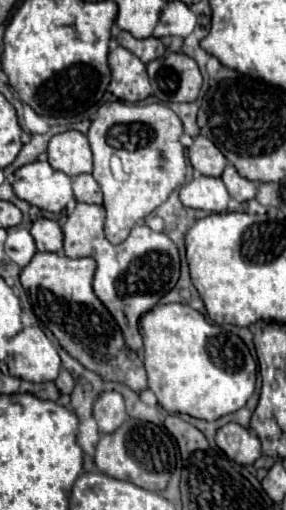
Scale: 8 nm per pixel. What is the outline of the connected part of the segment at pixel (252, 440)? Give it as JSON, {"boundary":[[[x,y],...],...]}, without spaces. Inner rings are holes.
{"boundary":[[[230,422],[216,432],[216,444],[230,460],[244,466],[254,464],[260,458],[258,436],[236,422]]]}

